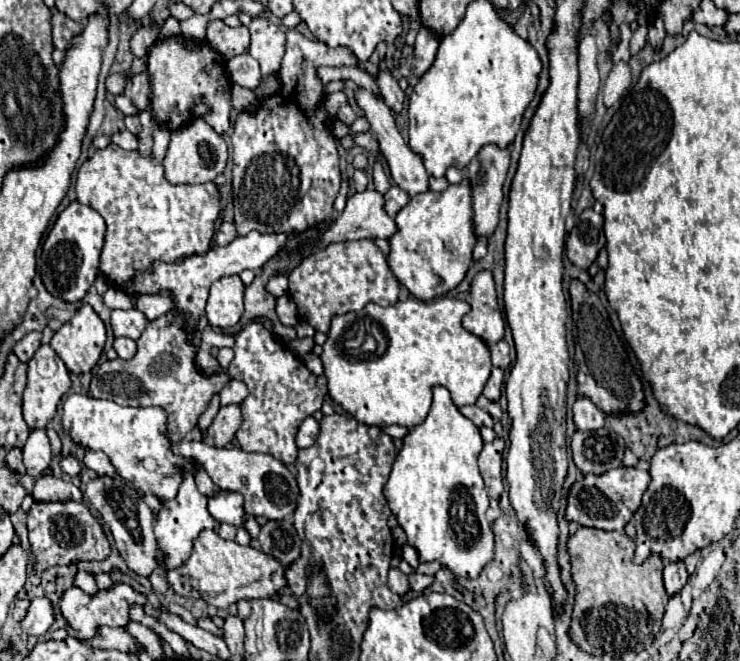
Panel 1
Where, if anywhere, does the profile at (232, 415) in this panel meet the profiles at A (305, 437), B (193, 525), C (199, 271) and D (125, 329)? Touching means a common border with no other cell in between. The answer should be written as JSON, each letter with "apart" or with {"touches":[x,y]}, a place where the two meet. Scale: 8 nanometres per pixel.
{"A":"apart","B":"apart","C":"apart","D":"apart"}

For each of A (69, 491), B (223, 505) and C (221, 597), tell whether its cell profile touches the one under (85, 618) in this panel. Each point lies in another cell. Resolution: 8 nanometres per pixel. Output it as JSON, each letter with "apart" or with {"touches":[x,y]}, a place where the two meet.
{"A":"apart","B":"apart","C":"apart"}

